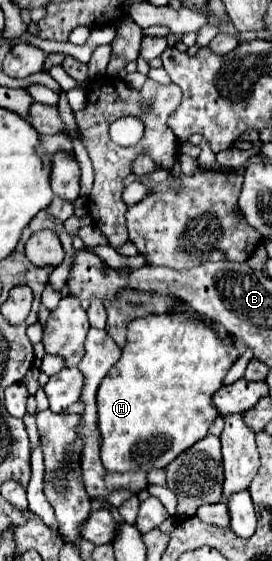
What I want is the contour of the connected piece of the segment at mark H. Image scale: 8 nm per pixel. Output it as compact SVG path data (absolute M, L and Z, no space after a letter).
M185 312L133 320L123 354L97 392L105 468L109 472L165 468L183 450L203 440L219 416L213 394L223 386L227 370L239 356L233 336L219 338L211 324L193 320Z

